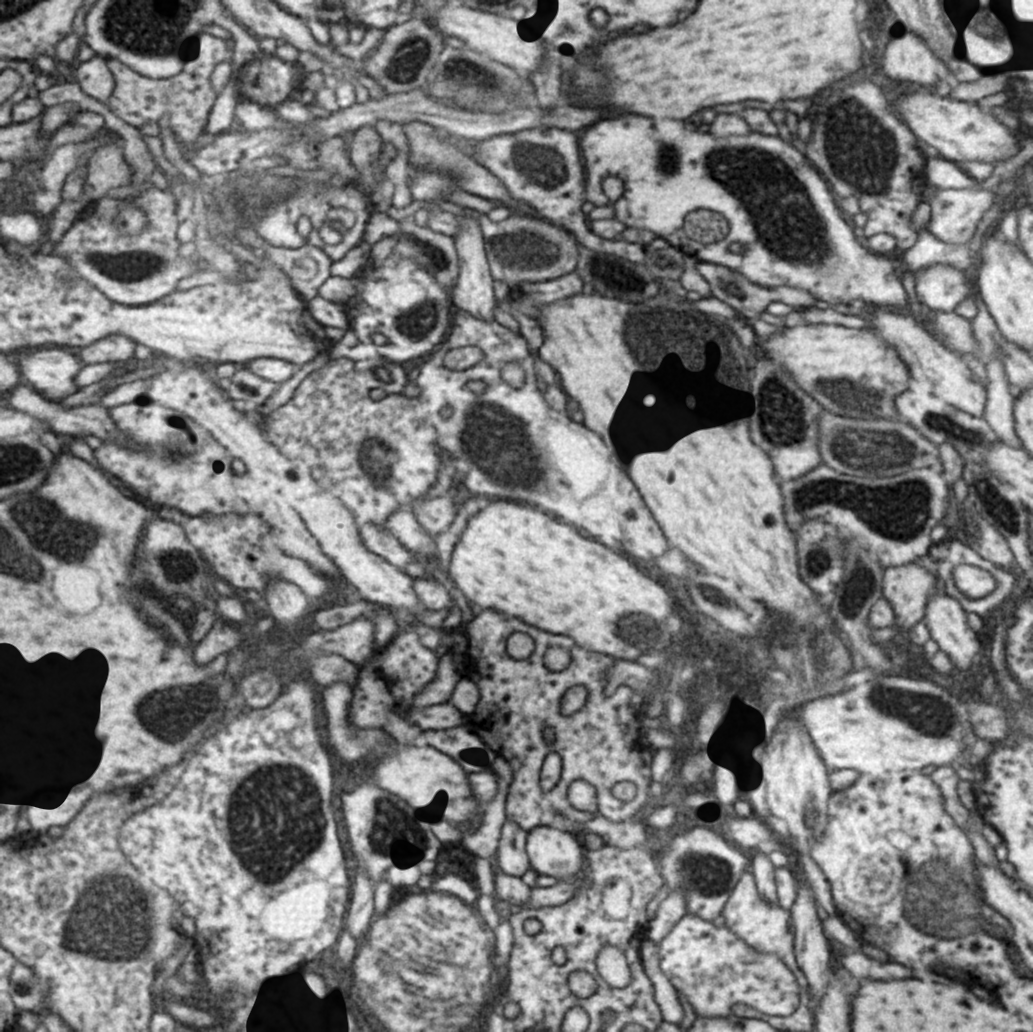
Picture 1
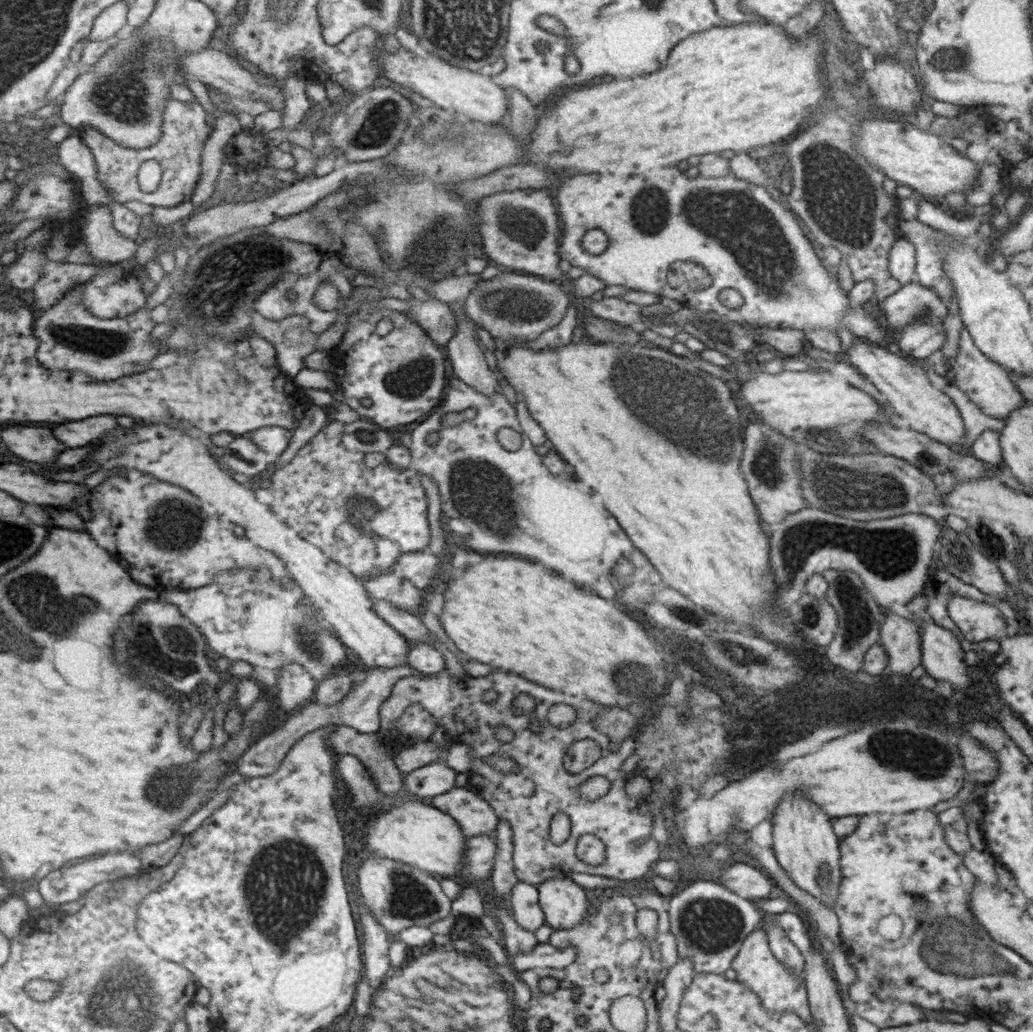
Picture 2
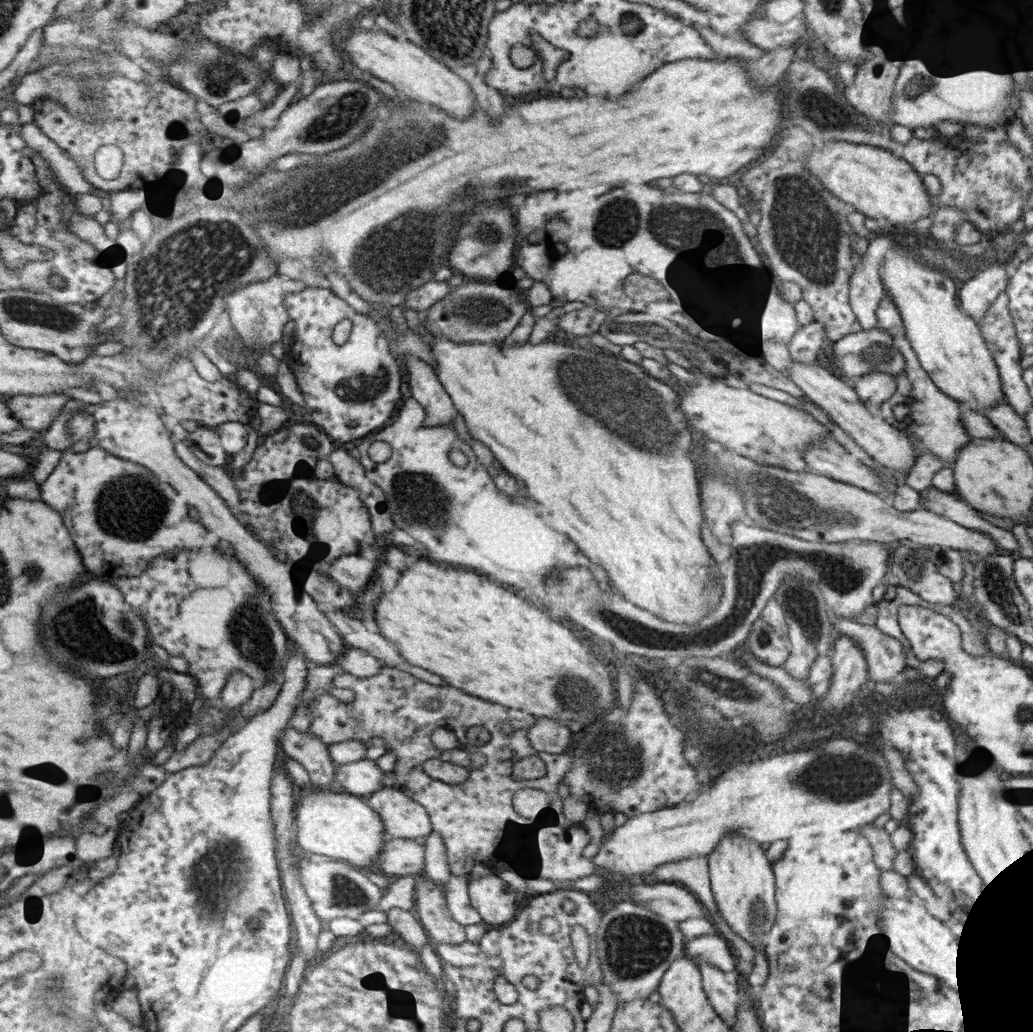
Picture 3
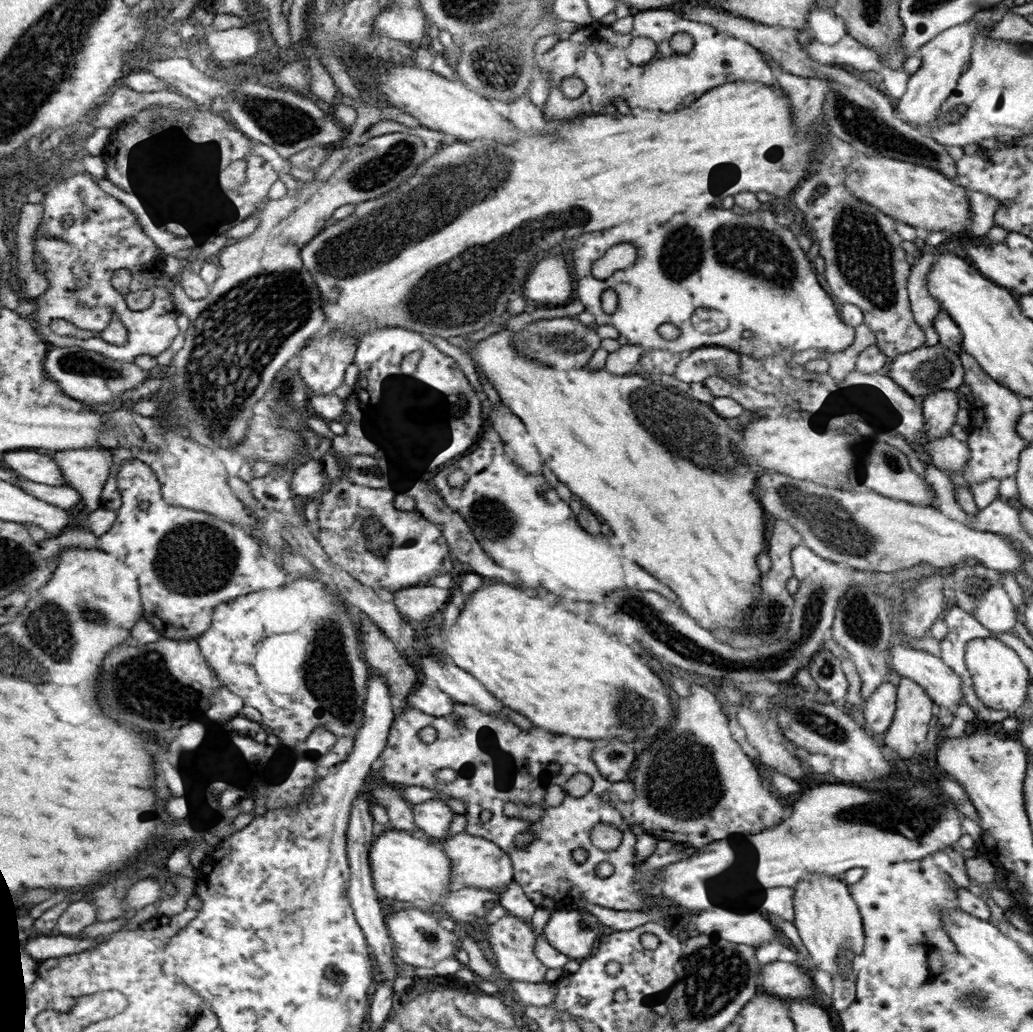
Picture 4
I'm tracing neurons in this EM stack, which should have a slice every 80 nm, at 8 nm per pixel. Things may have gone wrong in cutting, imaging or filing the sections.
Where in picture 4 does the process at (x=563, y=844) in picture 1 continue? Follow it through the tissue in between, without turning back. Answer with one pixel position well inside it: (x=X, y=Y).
(x=573, y=933)

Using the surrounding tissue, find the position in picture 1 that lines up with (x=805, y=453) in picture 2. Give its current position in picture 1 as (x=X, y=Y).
(x=811, y=406)

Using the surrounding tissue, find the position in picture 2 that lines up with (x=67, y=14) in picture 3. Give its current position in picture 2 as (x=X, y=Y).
(x=106, y=29)

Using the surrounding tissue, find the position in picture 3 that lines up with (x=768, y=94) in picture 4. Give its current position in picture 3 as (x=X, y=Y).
(x=714, y=75)

